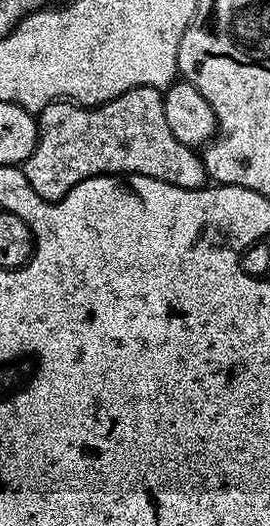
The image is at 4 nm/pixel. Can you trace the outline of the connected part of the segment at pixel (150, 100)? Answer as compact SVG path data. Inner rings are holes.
M138 86L112 102L90 108L70 100L51 102L38 111L37 121L39 142L21 168L33 192L50 202L64 198L81 180L102 174L140 174L186 190L208 185L202 157L173 136L165 124L162 93L148 86Z

